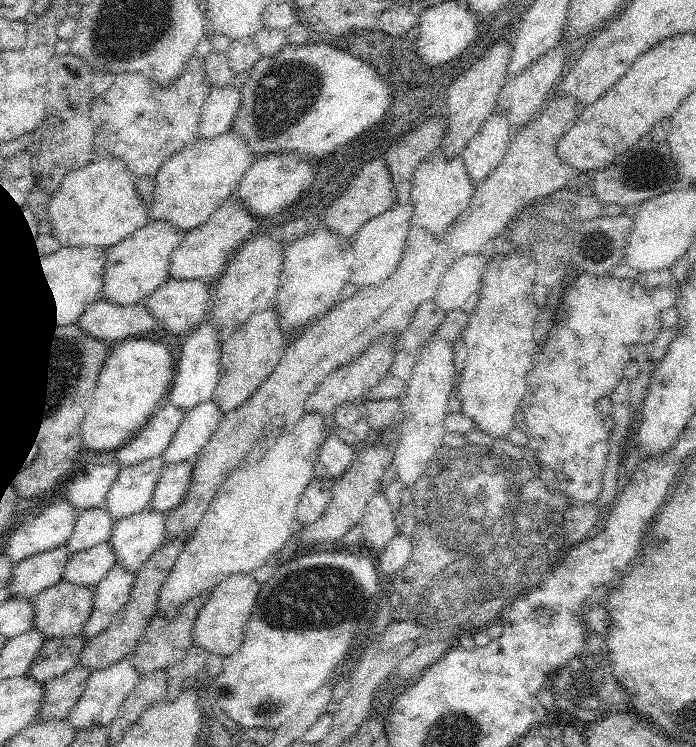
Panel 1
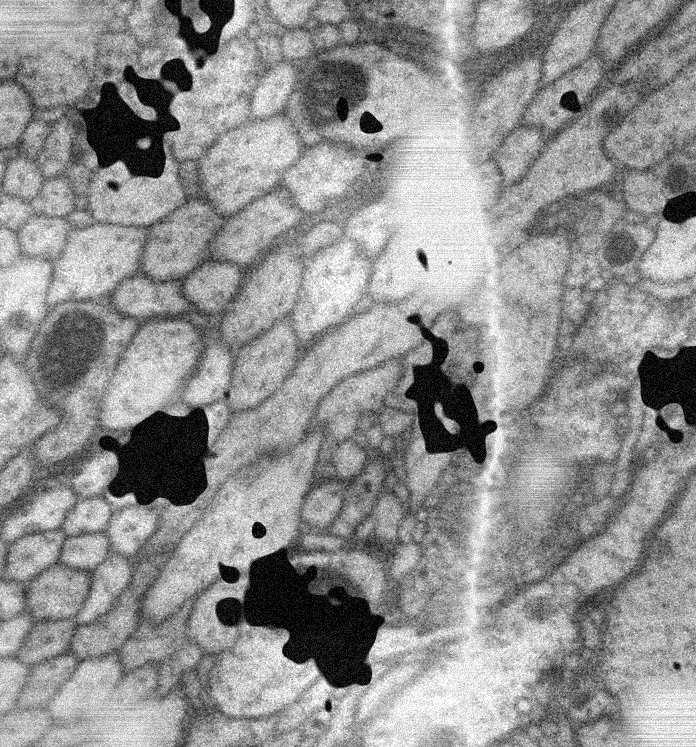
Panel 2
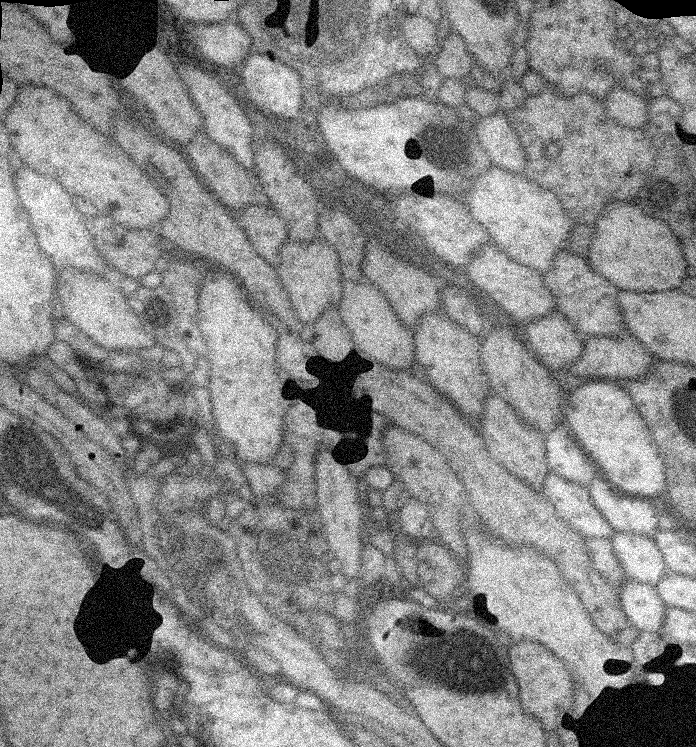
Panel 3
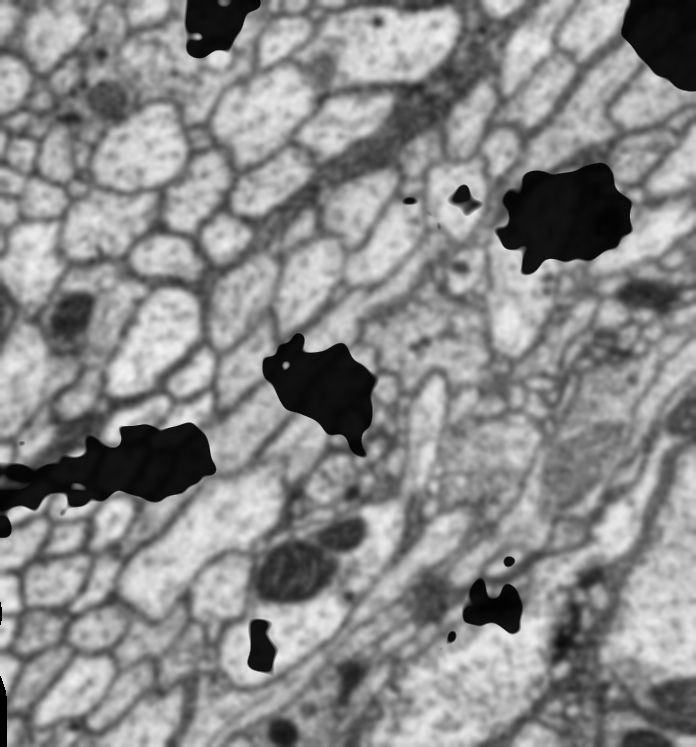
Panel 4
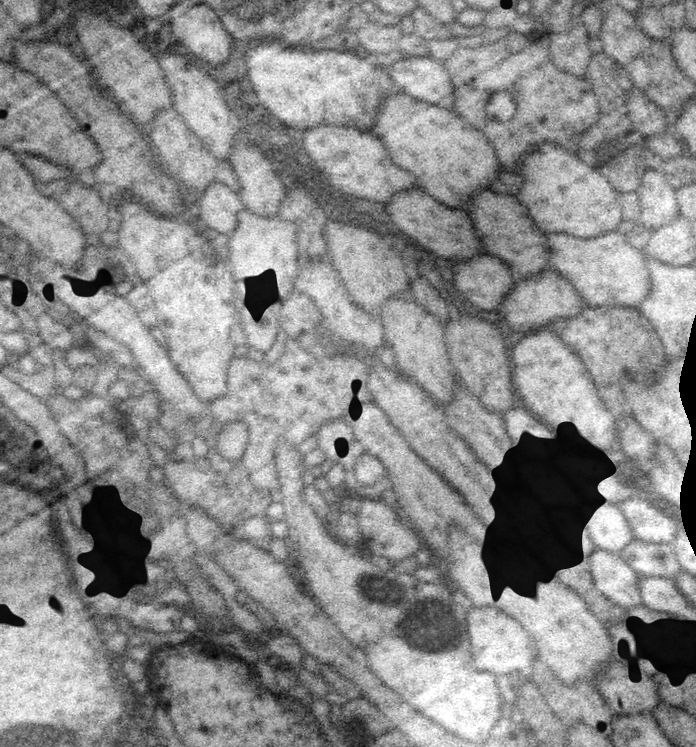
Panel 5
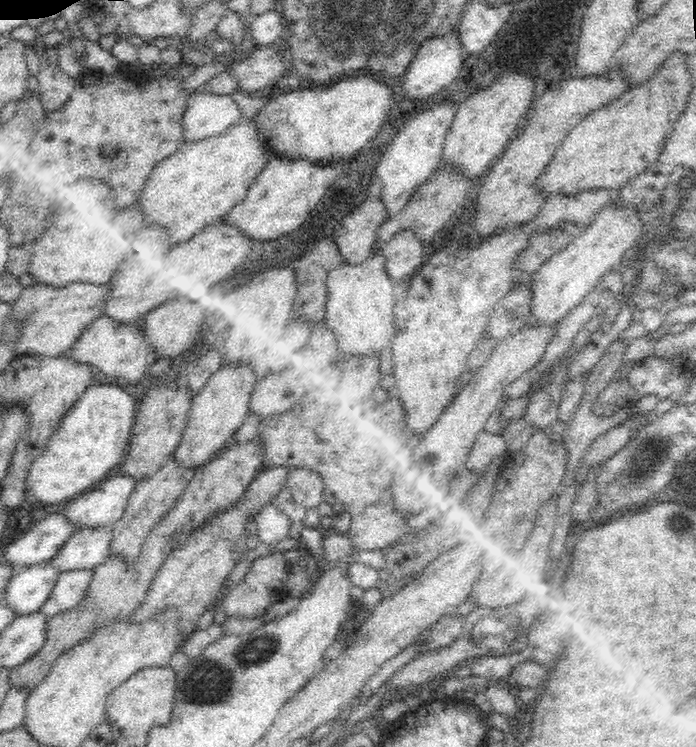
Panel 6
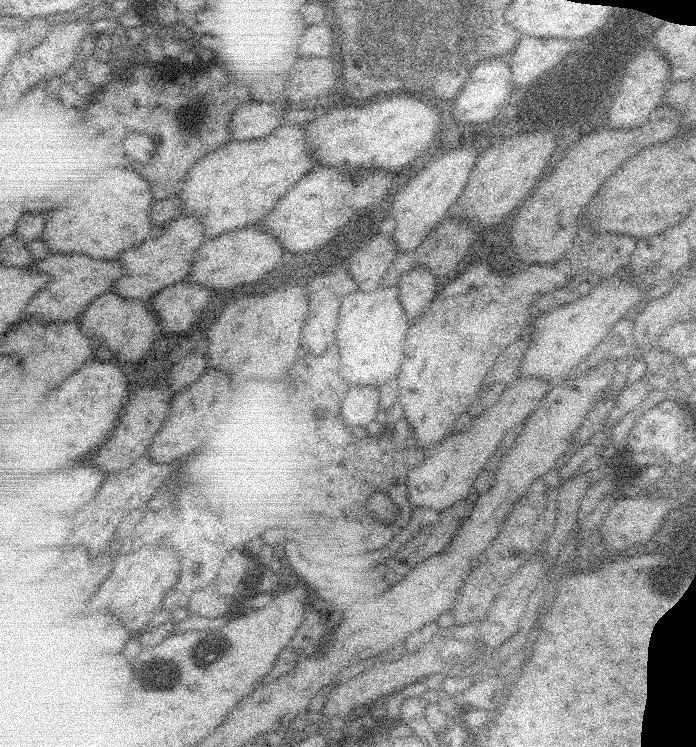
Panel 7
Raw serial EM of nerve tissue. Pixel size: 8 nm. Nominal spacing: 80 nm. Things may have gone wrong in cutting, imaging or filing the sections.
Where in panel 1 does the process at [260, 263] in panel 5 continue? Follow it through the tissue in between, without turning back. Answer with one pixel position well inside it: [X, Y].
[441, 189]

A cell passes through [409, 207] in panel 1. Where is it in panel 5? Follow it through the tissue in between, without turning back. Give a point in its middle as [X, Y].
[316, 278]

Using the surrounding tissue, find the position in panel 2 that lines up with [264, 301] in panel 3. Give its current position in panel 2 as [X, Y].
[510, 232]

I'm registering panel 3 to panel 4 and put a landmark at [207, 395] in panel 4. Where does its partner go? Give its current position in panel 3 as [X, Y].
[560, 490]

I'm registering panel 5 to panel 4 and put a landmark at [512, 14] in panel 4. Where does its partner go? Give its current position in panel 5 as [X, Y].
[206, 62]

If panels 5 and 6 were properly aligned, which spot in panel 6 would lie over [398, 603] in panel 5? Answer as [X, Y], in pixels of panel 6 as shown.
[246, 657]

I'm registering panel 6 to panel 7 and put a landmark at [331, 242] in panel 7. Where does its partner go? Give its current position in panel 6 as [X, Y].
[309, 224]

